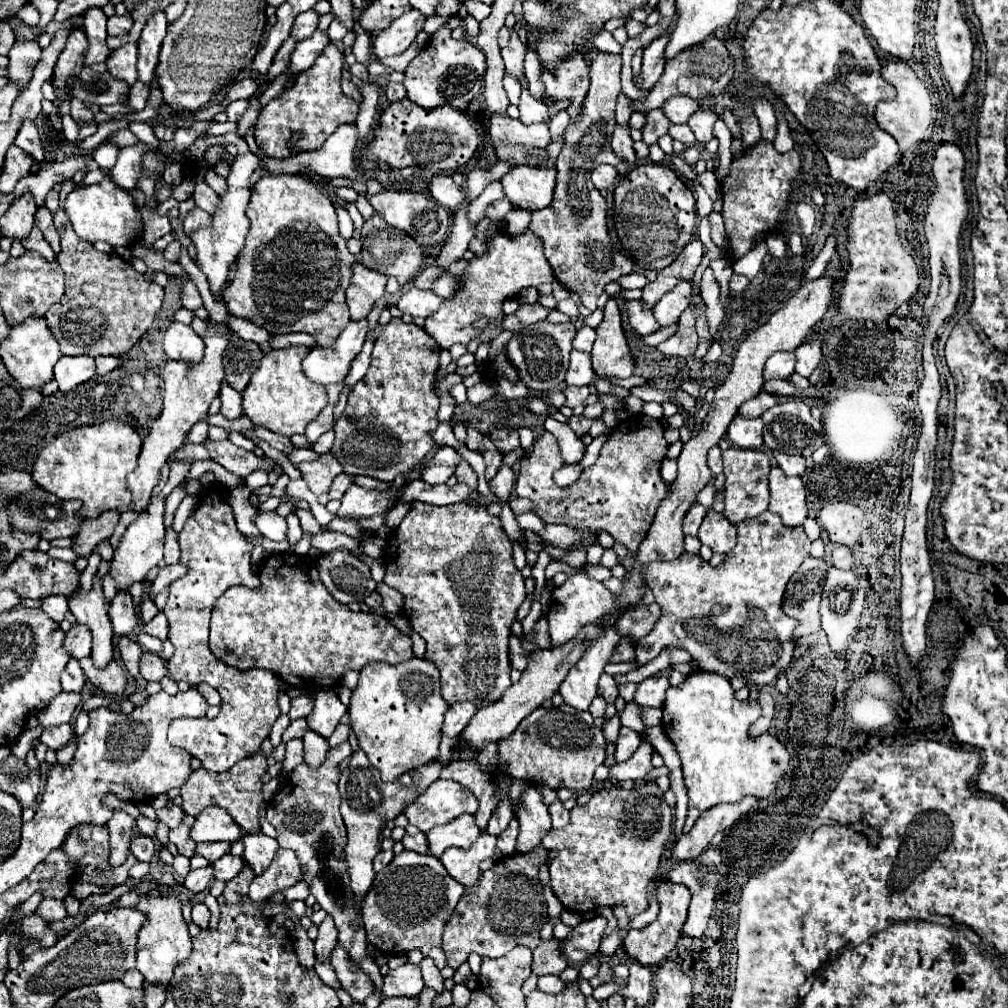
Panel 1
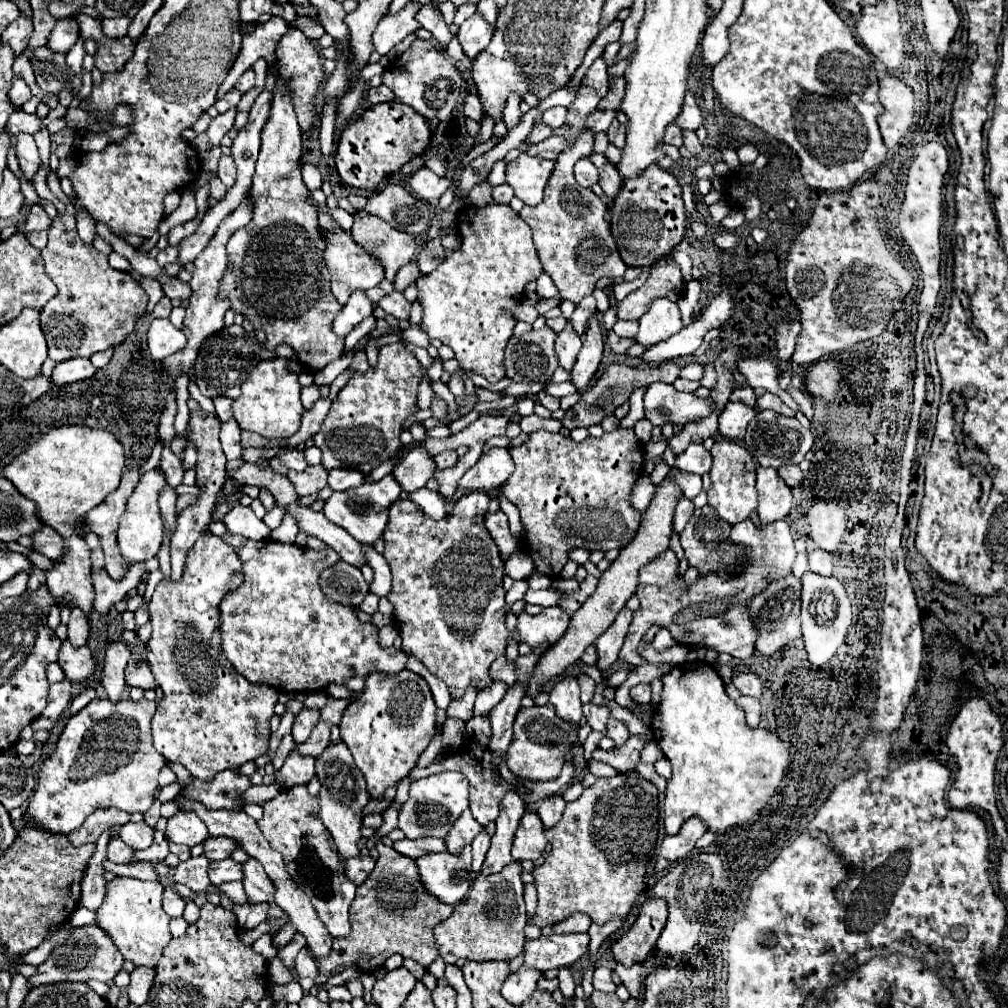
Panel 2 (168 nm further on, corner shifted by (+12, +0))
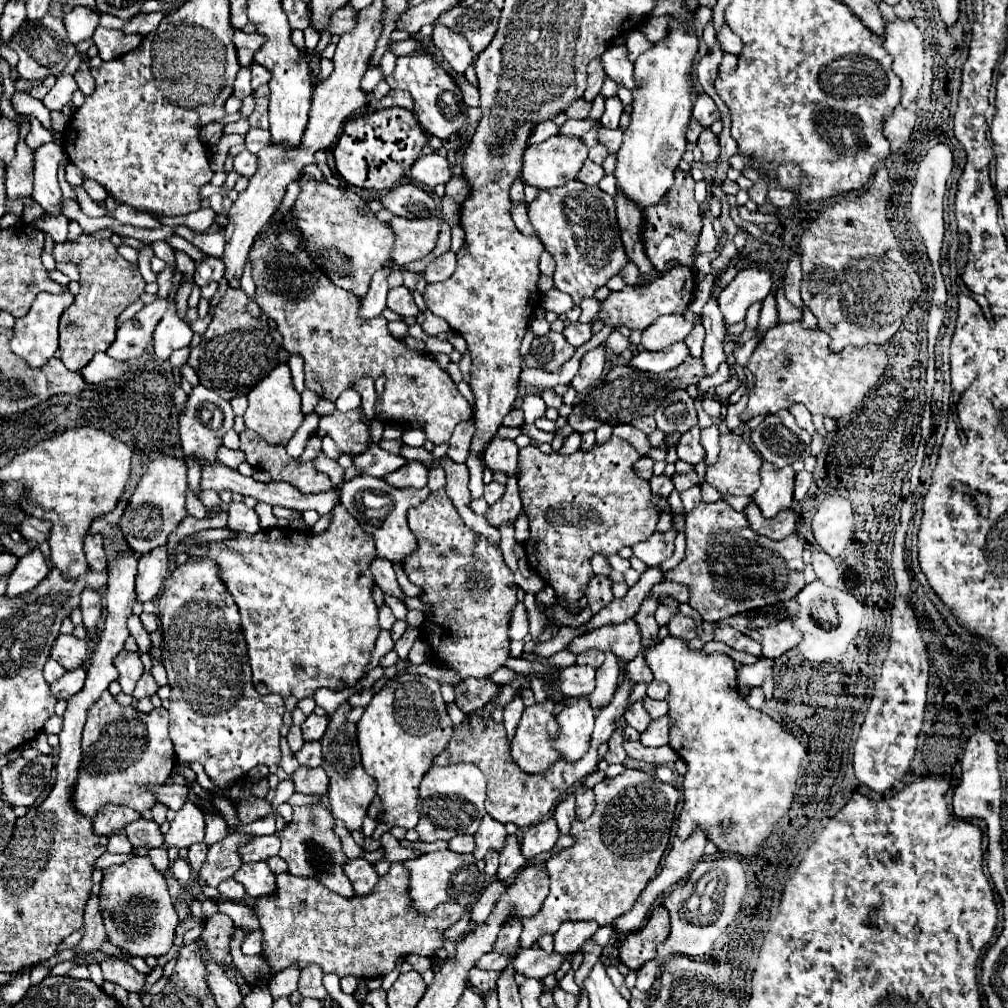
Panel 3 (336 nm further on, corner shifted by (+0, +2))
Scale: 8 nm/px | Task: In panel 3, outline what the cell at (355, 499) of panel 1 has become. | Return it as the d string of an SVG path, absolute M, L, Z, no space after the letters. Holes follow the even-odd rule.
M356 475L354 479L346 481L340 487L340 503L344 505L344 509L350 515L354 515L354 519L368 535L372 535L378 555L386 557L392 563L404 561L406 555L414 553L416 537L408 527L408 509L420 505L428 495L430 495L428 489L398 489L388 485L384 479L362 475Z

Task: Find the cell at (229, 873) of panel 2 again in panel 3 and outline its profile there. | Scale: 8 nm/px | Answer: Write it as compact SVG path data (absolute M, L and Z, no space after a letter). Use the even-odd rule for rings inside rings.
M264 861L242 863L242 867L232 877L246 887L246 893L250 897L264 897L276 891L274 873Z

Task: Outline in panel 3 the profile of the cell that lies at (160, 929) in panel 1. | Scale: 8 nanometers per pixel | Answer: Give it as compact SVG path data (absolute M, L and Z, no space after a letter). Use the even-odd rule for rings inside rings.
M136 855L124 865L104 869L100 901L106 933L114 945L136 957L162 957L170 951L174 929L178 925L178 913L174 911L166 879L154 869L148 855Z

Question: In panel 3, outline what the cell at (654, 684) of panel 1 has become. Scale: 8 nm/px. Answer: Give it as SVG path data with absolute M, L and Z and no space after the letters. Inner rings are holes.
M652 681L652 683L648 685L646 695L648 695L650 699L666 699L666 695L668 695L668 685L666 685L666 683L660 683L660 681Z

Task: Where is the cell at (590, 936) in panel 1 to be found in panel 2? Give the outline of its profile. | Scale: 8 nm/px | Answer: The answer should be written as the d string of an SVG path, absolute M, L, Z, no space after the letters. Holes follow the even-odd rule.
M588 933L578 935L556 935L540 937L524 945L524 967L536 969L540 973L548 969L570 967L588 949Z

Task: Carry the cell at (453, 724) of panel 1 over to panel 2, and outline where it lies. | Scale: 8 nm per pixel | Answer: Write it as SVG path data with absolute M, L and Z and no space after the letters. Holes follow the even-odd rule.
M470 683L470 687L466 687L466 695L462 699L452 699L450 707L448 707L448 715L450 717L458 717L462 721L468 721L472 717L472 709L474 709L474 699L476 699L476 693L474 691L474 683Z

